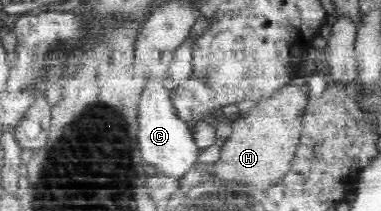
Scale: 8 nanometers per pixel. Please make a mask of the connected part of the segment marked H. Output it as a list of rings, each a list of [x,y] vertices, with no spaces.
[[[306,81],[280,87],[271,98],[259,101],[248,113],[230,122],[233,133],[220,142],[221,157],[210,165],[213,178],[264,189],[285,176],[302,135],[302,118],[308,105]]]

